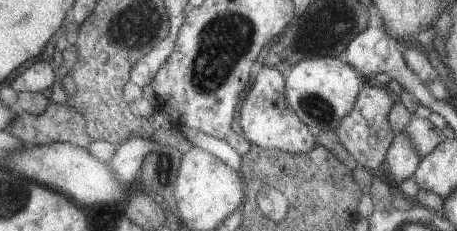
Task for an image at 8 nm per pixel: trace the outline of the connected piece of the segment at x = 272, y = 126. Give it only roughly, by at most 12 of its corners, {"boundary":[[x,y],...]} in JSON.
{"boundary":[[262,68],[240,108],[243,138],[264,150],[316,146],[284,96]]}

